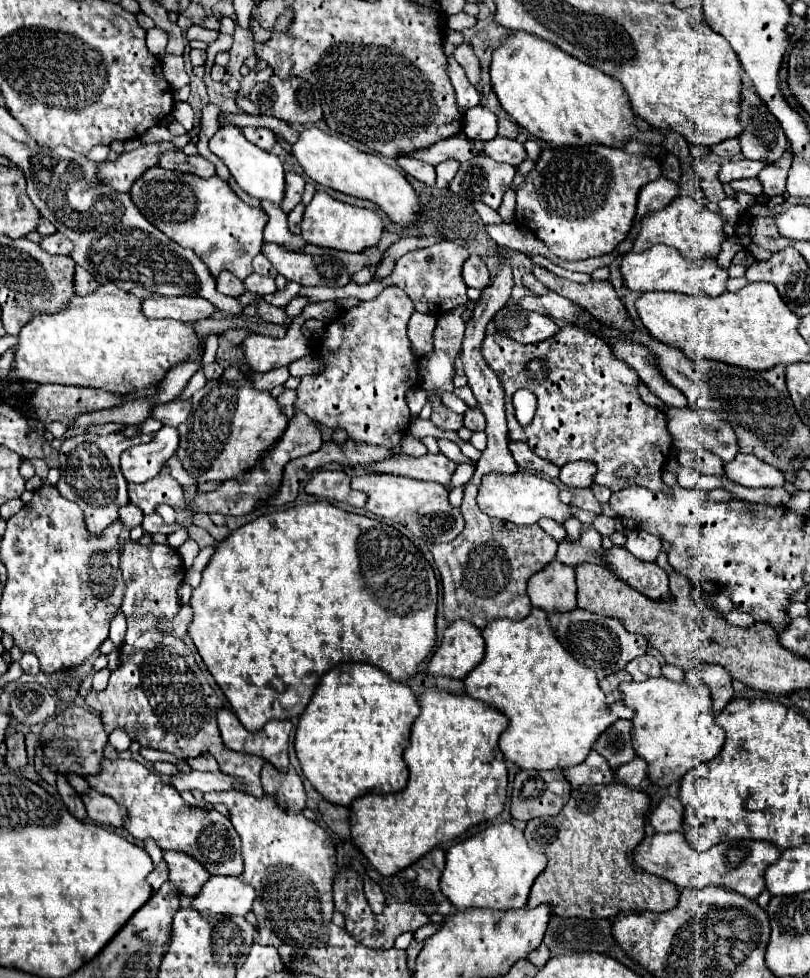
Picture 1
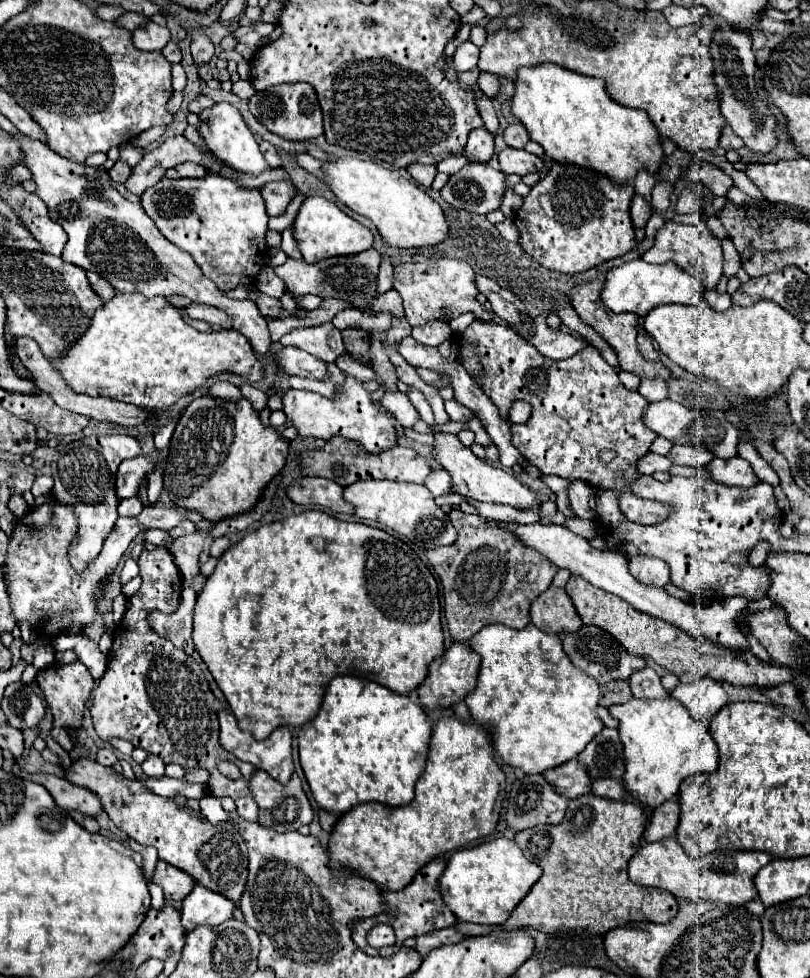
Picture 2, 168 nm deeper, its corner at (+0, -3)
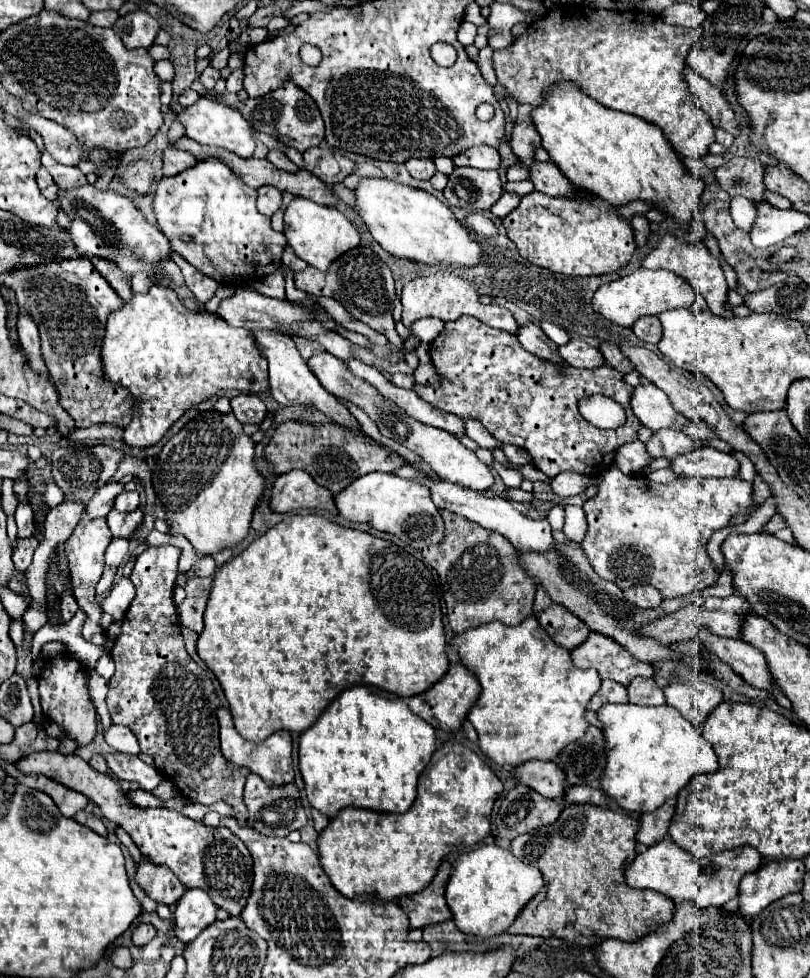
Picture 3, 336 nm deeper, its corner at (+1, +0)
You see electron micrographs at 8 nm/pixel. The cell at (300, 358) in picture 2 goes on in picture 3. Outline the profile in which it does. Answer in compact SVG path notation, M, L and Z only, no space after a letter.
M316 352L308 360L308 366L316 374L320 384L330 394L334 394L336 398L342 398L342 400L352 402L354 406L362 408L370 416L370 420L378 426L382 436L386 436L386 438L406 446L414 454L418 454L422 460L426 460L430 464L430 468L440 478L444 478L448 482L462 484L462 486L478 490L478 492L482 492L482 490L486 490L488 486L494 484L492 470L486 464L482 464L478 460L478 456L472 450L468 450L456 436L452 436L452 434L448 434L448 432L444 432L440 428L416 422L406 412L400 412L398 406L394 406L394 402L386 402L386 398L382 398L382 394L378 390L374 390L374 386L370 386L370 382L362 382L362 378L354 378L354 374L350 374L350 368L342 360L334 358L330 352Z

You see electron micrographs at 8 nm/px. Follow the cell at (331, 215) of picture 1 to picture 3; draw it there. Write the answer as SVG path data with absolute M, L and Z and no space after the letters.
M294 198L288 204L284 212L284 236L294 254L318 270L326 270L338 256L360 244L358 230L342 212L306 198Z

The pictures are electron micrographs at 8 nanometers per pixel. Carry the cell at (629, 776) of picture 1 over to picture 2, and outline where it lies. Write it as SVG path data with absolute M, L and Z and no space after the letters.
M595 779L591 783L591 793L619 801L625 795L625 785L621 779Z

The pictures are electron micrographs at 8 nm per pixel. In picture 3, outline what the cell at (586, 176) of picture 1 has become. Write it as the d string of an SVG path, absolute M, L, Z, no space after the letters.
M576 188L576 194L582 198L552 198L536 190L522 196L518 208L514 208L506 218L502 218L506 234L516 244L518 254L526 258L528 262L532 262L534 266L560 272L566 276L600 276L600 274L610 274L628 266L636 250L630 222L618 216L616 208L612 208L608 202L578 188Z

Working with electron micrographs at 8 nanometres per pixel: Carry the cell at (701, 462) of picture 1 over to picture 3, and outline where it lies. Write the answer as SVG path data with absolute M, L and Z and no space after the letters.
M658 430L652 434L652 438L646 442L646 450L652 458L668 458L672 460L678 454L692 452L696 448L696 440L682 434L680 430Z

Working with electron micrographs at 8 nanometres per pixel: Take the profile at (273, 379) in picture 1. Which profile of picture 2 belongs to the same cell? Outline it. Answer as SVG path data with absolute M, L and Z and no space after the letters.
M243 383L241 385L241 393L245 399L249 399L257 411L261 411L265 405L267 405L267 393L259 387L253 387L251 383Z

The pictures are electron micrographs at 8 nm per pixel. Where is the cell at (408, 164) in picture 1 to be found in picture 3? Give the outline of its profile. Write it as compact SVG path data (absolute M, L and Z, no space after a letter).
M412 158L406 162L406 170L410 172L412 178L418 178L418 180L430 180L432 174L436 172L434 168L434 162L432 160L422 160L422 158Z

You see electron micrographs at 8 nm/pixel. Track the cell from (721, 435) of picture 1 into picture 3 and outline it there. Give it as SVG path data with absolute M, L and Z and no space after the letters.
M640 384L632 392L632 412L640 420L640 424L648 426L650 430L660 430L660 428L676 428L682 430L684 434L692 436L694 440L702 438L714 438L714 432L702 424L702 422L692 422L690 418L684 418L678 414L668 396L658 390L654 384Z

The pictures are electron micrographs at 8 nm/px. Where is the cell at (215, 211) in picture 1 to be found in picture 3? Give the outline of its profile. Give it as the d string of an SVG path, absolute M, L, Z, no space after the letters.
M208 158L196 162L190 170L184 170L172 178L162 178L152 196L154 212L160 230L170 240L172 250L182 254L194 268L202 274L214 278L224 286L244 286L246 282L256 282L280 268L282 252L286 248L286 238L282 232L274 232L270 218L256 210L256 190L246 186L230 168L226 168L218 158Z

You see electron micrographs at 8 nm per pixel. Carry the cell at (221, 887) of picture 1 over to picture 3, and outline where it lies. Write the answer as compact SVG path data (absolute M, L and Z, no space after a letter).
M186 890L174 910L174 936L184 944L192 942L206 926L216 920L216 912L218 908L204 890Z

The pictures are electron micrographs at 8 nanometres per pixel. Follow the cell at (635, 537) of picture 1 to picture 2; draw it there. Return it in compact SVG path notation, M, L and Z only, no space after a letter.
M635 555L631 557L629 563L631 575L647 585L659 585L663 587L669 581L669 567L663 559L655 559L655 557L643 557L643 555Z

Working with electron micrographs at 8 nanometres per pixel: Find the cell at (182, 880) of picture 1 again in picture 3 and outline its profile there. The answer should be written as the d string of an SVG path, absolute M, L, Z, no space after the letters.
M148 860L140 862L140 866L136 868L136 884L158 904L176 904L182 894L184 894L184 886L180 884L178 878L174 878L174 874L166 868L166 866L154 866Z

